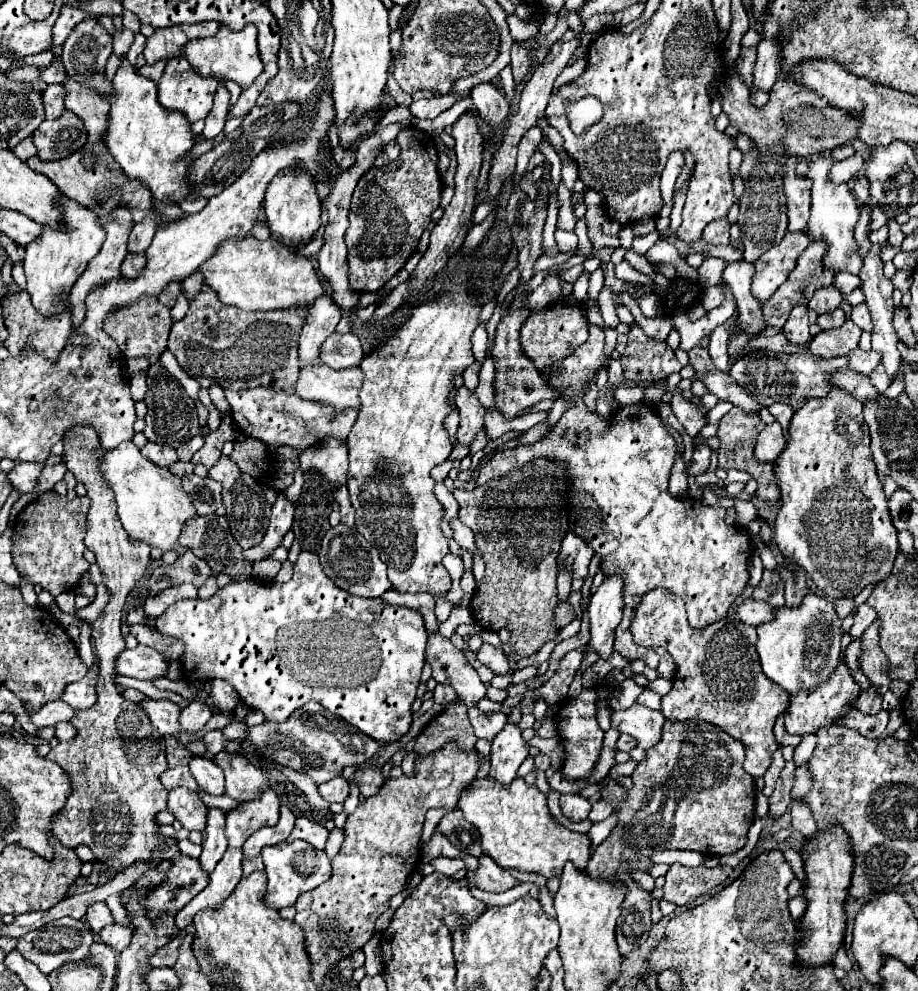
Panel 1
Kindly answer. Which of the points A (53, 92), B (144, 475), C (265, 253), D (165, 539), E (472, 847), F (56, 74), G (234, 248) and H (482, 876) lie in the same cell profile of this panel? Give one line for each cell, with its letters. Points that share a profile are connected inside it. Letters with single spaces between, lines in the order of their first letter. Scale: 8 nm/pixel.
A
B D
C G
E
F
H

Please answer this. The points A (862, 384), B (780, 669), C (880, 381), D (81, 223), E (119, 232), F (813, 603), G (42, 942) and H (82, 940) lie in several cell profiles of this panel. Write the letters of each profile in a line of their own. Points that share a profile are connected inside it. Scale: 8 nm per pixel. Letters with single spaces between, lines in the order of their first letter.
A
B F
C
D
E
G H

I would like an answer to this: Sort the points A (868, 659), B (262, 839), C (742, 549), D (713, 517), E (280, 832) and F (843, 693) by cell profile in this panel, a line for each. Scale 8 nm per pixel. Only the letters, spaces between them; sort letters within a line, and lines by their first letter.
A
B E
C D
F

